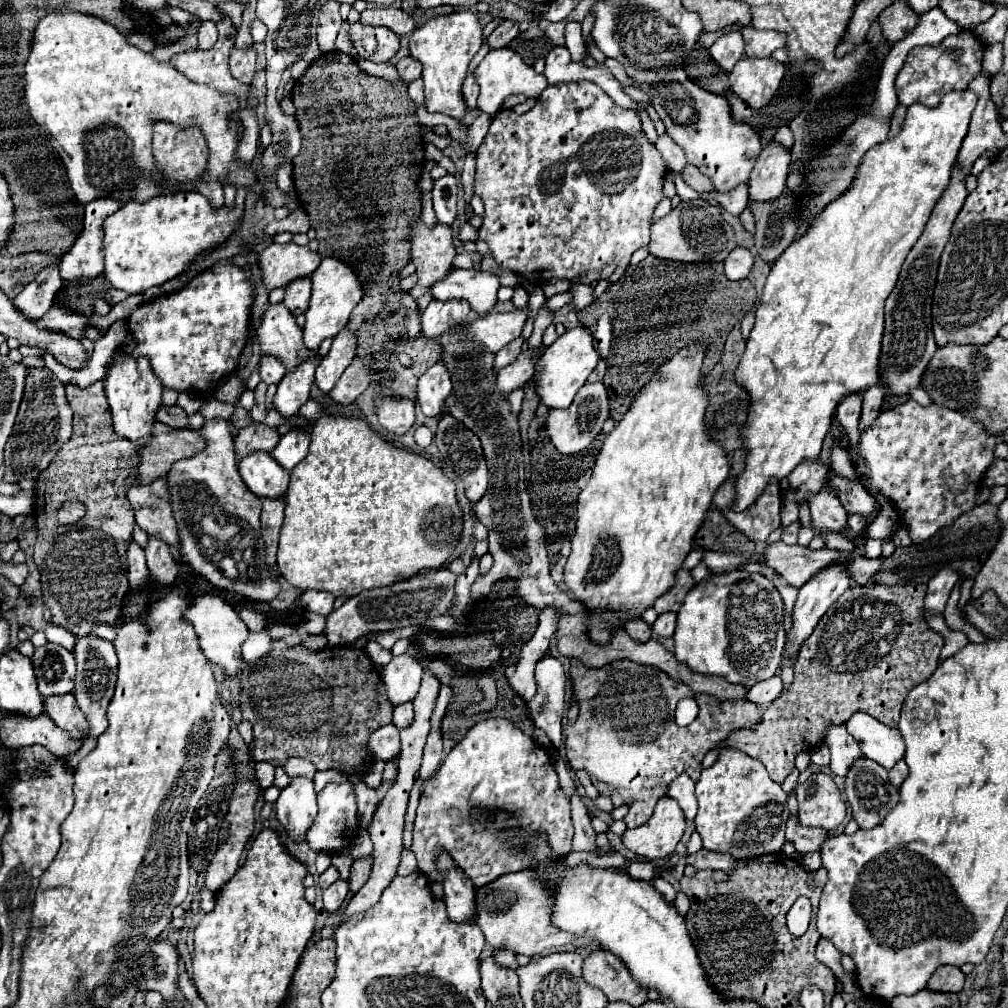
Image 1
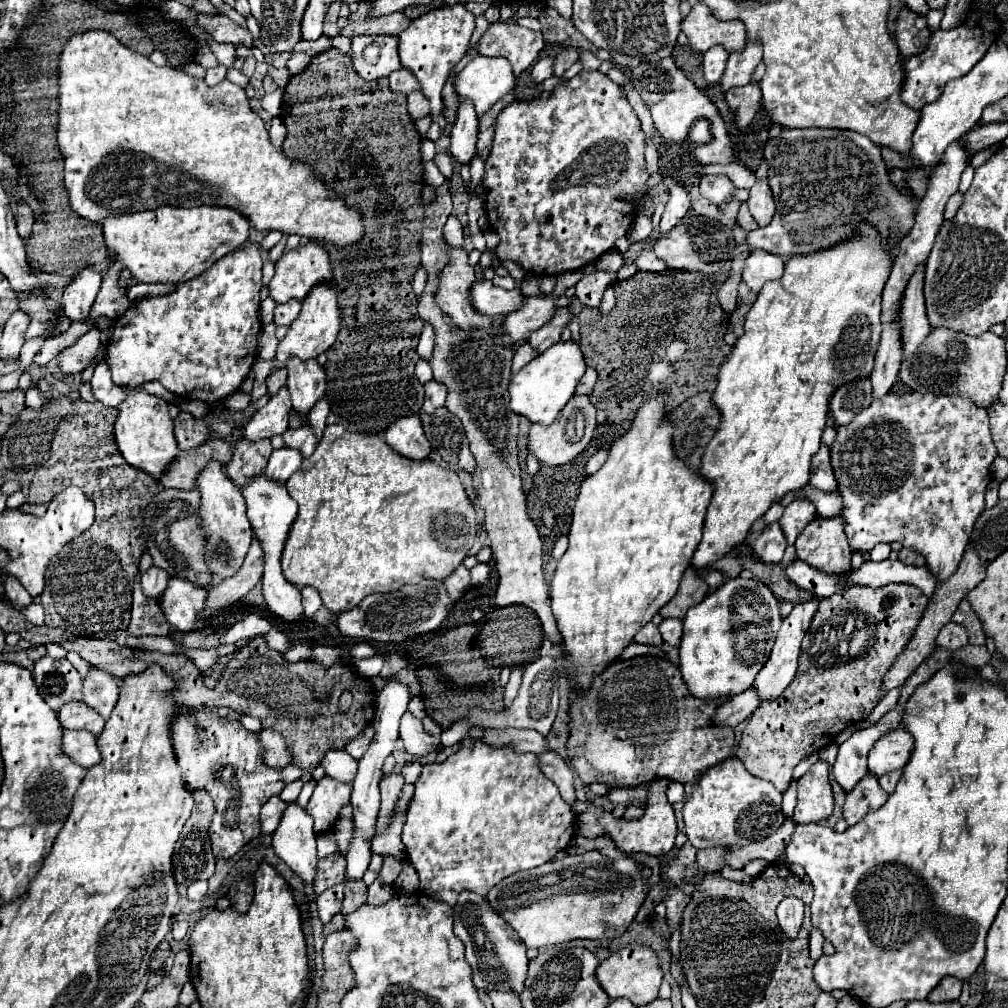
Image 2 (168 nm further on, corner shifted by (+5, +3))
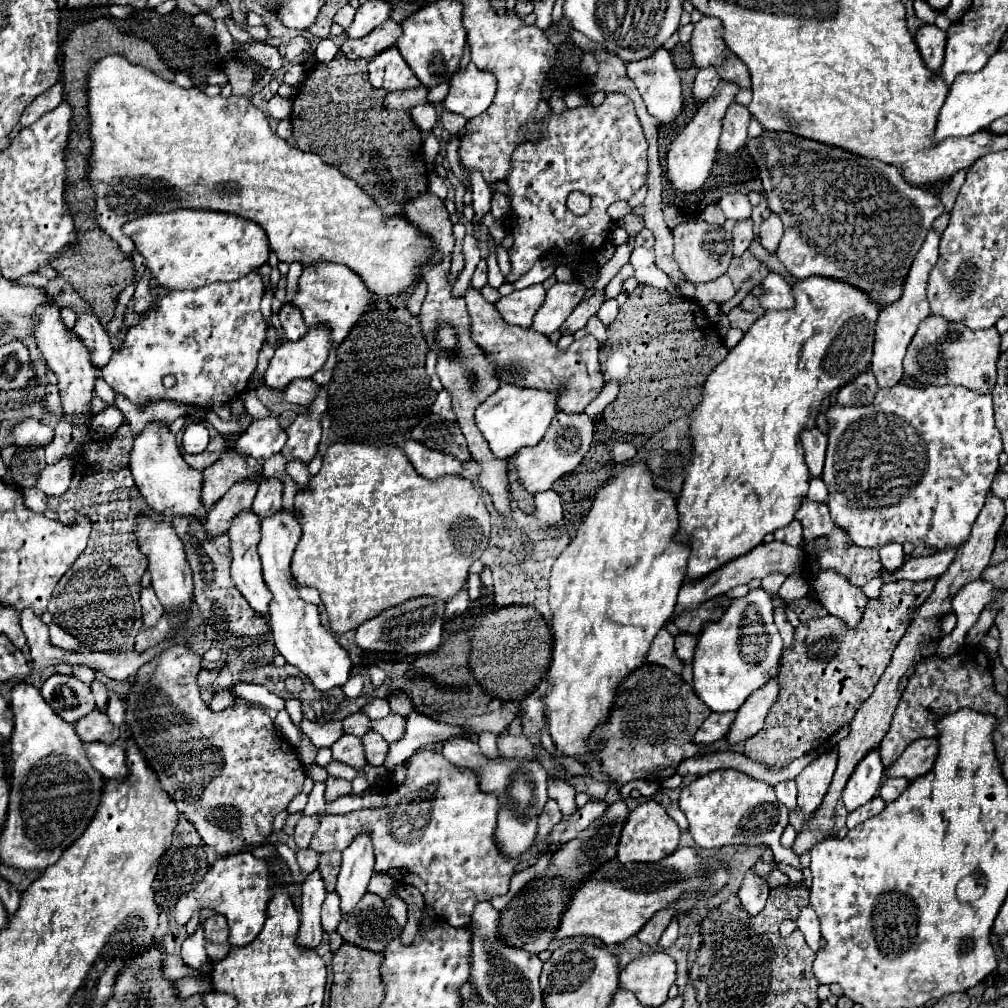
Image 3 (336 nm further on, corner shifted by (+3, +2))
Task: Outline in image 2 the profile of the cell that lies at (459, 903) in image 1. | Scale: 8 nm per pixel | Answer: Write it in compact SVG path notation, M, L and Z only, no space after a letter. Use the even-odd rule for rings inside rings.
M460 892L458 902L454 906L454 932L466 946L466 962L472 966L472 978L478 990L508 990L514 988L522 992L528 958L526 946L516 936L516 932L490 908L486 898L474 892Z

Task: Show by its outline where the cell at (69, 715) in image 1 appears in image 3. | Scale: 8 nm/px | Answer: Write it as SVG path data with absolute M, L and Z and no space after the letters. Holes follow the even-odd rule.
M96 709L92 713L88 713L86 717L82 717L74 729L84 743L100 741L100 743L110 745L110 743L116 743L120 737L120 729L108 721L106 713L96 711Z

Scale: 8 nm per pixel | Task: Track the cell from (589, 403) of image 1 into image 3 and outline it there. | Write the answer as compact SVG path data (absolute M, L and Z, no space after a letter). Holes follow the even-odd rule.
M558 411L556 417L552 419L550 427L548 427L548 433L542 437L542 441L538 445L534 445L534 447L520 449L520 453L518 453L516 461L514 461L520 485L530 495L552 489L554 481L558 481L566 473L572 473L580 465L580 461L584 459L584 455L586 455L586 451L588 451L588 447L592 443L592 437L594 437L594 423L586 413L568 415L564 411Z

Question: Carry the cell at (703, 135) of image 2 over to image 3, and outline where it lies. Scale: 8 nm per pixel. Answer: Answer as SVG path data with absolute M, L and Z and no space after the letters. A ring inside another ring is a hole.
M720 81L718 87L714 89L712 97L696 111L692 121L678 133L678 137L672 141L668 155L666 155L666 167L668 167L668 177L672 183L672 189L678 193L692 193L698 191L712 169L712 163L718 153L718 139L720 139L720 129L722 129L722 119L726 115L728 105L734 101L738 93L738 85L732 81Z

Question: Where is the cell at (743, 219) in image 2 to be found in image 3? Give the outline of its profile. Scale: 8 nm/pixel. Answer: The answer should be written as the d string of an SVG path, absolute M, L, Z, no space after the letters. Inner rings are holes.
M736 221L732 229L732 237L734 237L734 257L740 257L754 239L752 221Z

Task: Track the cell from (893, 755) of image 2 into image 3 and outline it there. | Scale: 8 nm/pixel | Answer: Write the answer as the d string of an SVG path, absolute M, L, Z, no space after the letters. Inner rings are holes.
M916 739L888 769L886 777L904 777L912 781L932 769L936 753L938 753L938 739Z

